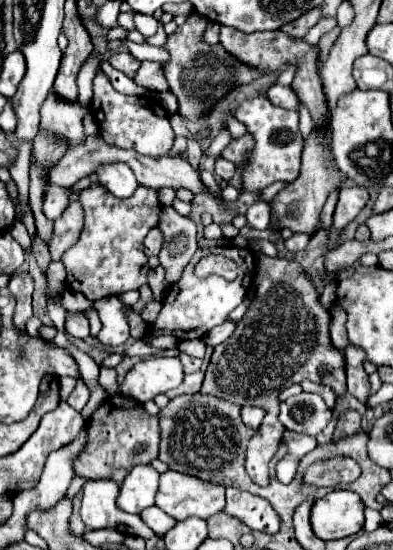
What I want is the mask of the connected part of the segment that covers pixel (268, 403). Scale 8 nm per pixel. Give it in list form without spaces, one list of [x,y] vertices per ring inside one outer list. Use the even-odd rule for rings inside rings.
[[[258,254],[256,268],[258,268],[256,270],[256,296],[254,296],[246,316],[238,322],[234,334],[214,348],[214,354],[212,354],[210,364],[208,364],[206,378],[204,378],[200,392],[232,400],[234,404],[240,404],[240,406],[266,408],[268,416],[260,424],[258,434],[248,444],[246,468],[248,468],[250,478],[256,484],[268,486],[268,462],[276,454],[278,444],[280,444],[284,430],[286,430],[278,422],[278,404],[280,404],[278,396],[280,396],[280,392],[284,388],[288,388],[292,384],[300,384],[302,380],[308,378],[312,382],[328,384],[336,392],[336,396],[342,396],[346,392],[346,358],[344,358],[344,352],[334,348],[330,342],[330,332],[328,332],[330,310],[322,306],[320,294],[314,286],[314,280],[308,274],[304,274],[302,266],[296,260],[278,258],[278,256],[270,258],[270,256]]]

